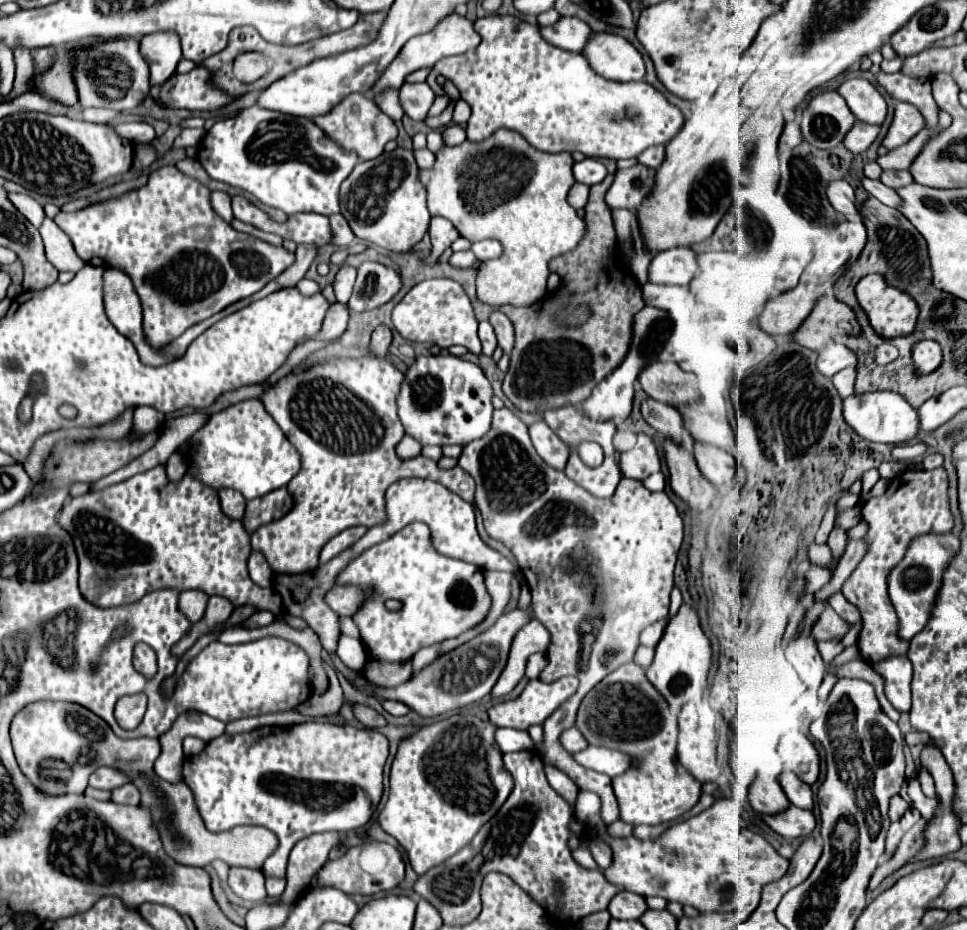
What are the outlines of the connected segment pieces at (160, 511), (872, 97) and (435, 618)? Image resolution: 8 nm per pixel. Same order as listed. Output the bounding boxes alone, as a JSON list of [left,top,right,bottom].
[[58,465,282,615],[836,79,886,125],[336,523,490,661]]

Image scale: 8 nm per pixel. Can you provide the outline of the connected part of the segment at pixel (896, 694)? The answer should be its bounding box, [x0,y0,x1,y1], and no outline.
[872,655,912,713]

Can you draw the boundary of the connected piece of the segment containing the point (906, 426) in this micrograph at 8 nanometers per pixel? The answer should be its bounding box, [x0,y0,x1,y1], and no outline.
[842,391,918,443]

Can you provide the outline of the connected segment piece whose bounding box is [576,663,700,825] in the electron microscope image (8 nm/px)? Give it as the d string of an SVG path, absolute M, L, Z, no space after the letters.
M636 663L622 665L620 669L604 677L604 681L596 685L596 689L588 693L588 697L584 697L584 701L580 703L578 715L576 715L576 727L580 729L588 745L602 745L608 749L618 749L622 753L628 753L628 757L632 759L628 773L622 773L612 779L612 787L614 787L614 793L620 805L622 821L630 825L642 825L642 823L656 825L656 823L678 819L680 815L684 815L698 803L700 783L676 759L678 723L668 703L664 701L664 697L652 687L652 683L644 677L644 669L638 667Z

